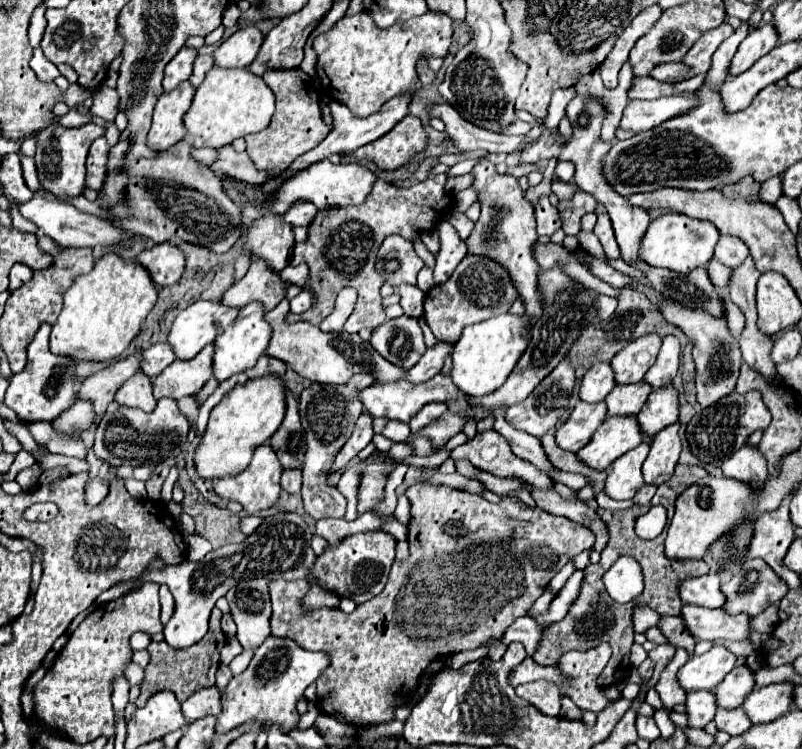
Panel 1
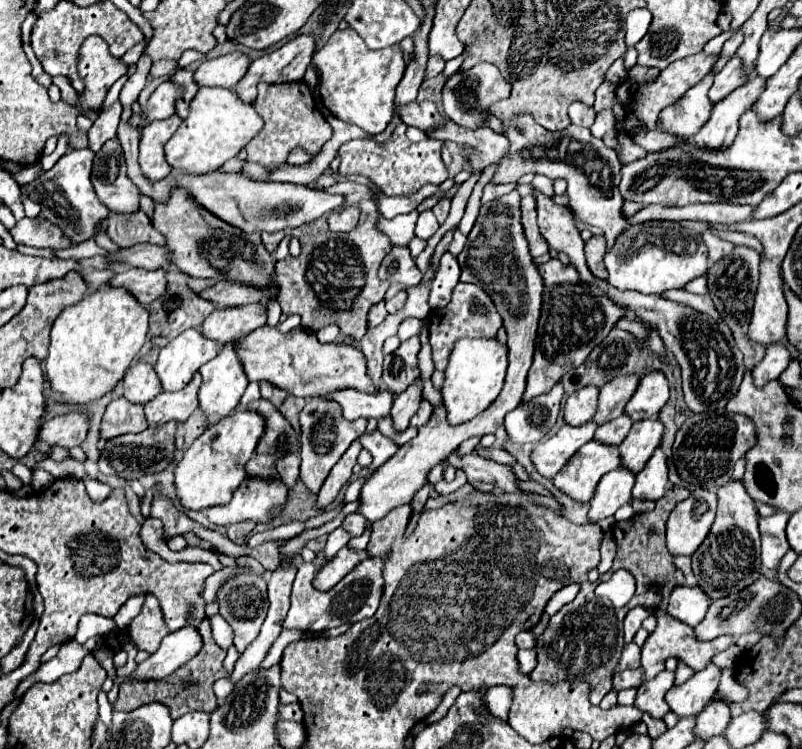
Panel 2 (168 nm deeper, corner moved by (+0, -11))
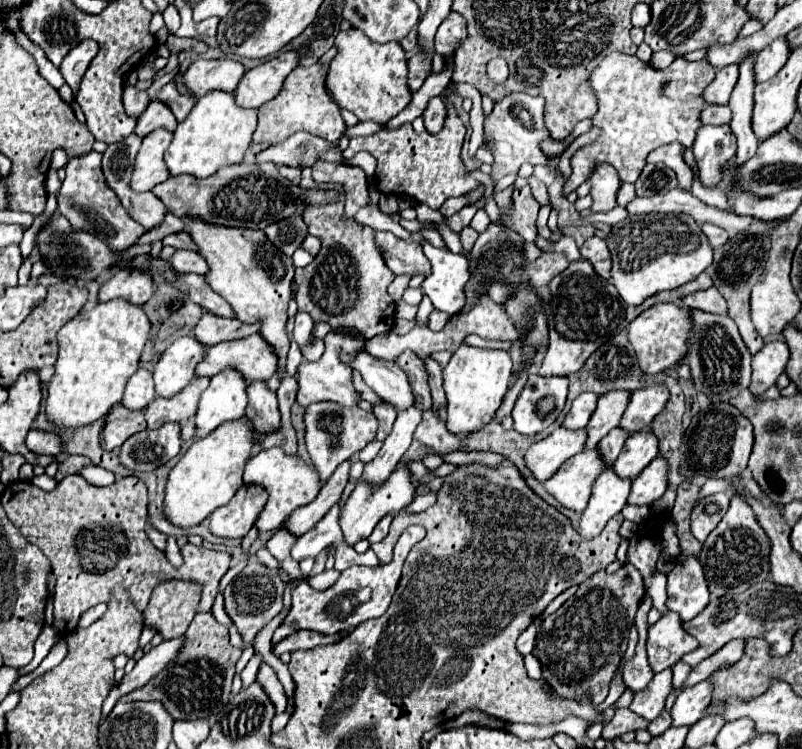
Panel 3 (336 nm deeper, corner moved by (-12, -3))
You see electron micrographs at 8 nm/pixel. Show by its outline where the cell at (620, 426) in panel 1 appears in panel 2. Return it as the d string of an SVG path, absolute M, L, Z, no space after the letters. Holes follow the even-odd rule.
M600 442L584 444L568 464L552 478L554 486L576 502L588 502L596 490L596 482L620 466L618 446L600 446Z

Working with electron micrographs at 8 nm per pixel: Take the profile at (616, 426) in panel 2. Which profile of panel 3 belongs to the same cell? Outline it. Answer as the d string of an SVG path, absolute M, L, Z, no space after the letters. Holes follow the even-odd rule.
M616 426L612 432L608 432L602 440L600 440L600 454L604 456L606 462L614 462L616 456L620 454L626 438L628 438L628 430L620 430L620 426Z

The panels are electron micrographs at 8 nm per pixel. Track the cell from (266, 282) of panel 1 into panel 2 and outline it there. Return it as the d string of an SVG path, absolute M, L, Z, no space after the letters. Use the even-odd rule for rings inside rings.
M246 304L232 310L214 310L202 324L202 334L220 346L240 340L266 324L264 304Z

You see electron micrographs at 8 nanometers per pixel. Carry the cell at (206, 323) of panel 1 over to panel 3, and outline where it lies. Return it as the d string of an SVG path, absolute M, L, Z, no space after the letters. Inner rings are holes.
M192 334L176 338L166 352L160 356L156 368L154 368L154 384L156 384L156 394L162 398L170 398L172 394L178 394L188 382L196 378L196 364L208 348Z

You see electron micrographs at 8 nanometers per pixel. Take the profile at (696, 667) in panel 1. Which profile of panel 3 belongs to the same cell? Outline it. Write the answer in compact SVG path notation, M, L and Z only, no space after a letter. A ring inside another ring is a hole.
M706 678L696 686L686 686L680 690L676 704L672 708L672 726L692 726L708 710L712 702L712 680Z

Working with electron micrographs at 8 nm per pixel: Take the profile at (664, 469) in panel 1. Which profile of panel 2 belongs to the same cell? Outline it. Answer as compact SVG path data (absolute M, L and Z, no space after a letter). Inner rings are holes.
M656 450L642 472L636 474L636 484L632 488L632 498L658 500L664 496L668 482L668 466L662 450Z

